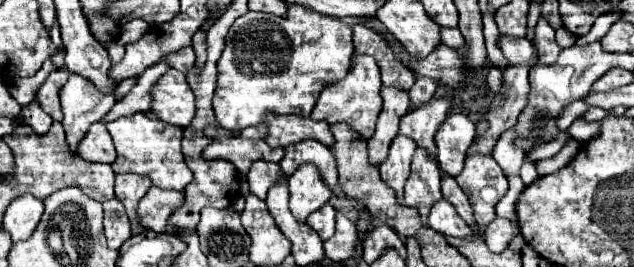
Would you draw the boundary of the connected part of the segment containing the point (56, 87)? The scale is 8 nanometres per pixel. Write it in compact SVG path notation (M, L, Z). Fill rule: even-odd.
M58 69L54 71L46 81L44 85L38 89L36 93L36 99L38 103L42 105L42 109L54 119L54 121L62 121L62 109L60 109L60 91L64 87L64 83L68 81L70 73L64 71L64 69Z

